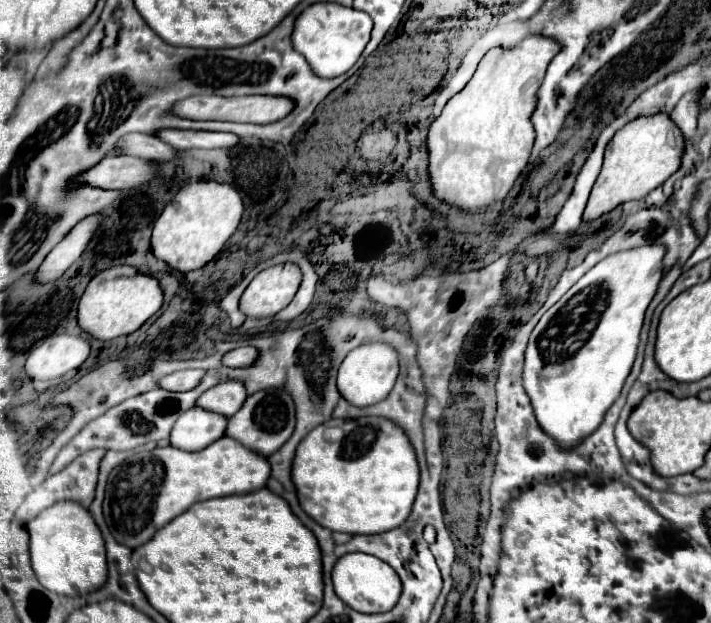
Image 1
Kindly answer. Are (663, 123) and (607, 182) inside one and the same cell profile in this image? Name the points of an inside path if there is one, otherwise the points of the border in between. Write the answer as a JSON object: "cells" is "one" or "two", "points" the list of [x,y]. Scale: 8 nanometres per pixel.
{"cells":"one","points":[[631,152]]}

